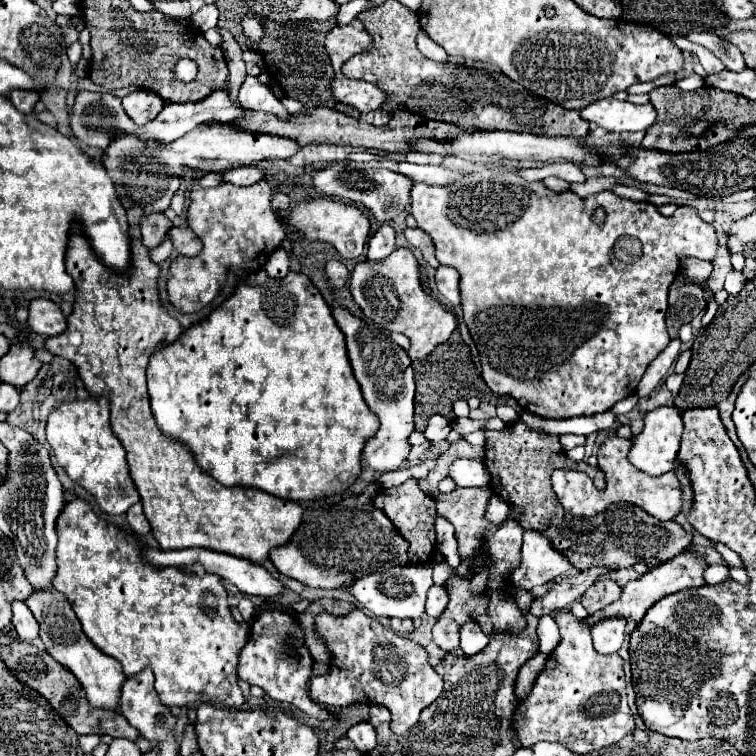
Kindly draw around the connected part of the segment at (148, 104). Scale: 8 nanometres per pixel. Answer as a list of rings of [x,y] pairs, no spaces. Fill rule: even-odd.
[[[135,90],[123,98],[123,108],[135,124],[147,124],[159,116],[165,102],[151,90]]]

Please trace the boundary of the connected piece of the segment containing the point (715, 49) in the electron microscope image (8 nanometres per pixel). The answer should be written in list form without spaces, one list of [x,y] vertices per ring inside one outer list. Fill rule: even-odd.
[[[695,32],[695,34],[693,34],[693,40],[695,40],[697,44],[701,44],[701,46],[709,48],[709,50],[725,64],[727,70],[731,70],[731,72],[741,72],[741,70],[747,68],[743,56],[741,56],[741,52],[739,52],[739,48],[733,46],[731,42],[719,38],[717,34],[713,34],[713,32]]]

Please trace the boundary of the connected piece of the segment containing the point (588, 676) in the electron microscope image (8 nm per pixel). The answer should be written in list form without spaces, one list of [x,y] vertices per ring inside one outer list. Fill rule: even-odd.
[[[559,610],[553,618],[561,640],[549,654],[527,698],[517,702],[511,718],[519,742],[523,748],[541,740],[559,742],[579,754],[615,746],[635,726],[625,696],[623,660],[619,654],[599,654],[591,644],[589,628],[569,610]]]

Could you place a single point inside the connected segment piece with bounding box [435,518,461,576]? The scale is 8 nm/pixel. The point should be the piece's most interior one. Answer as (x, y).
(446, 544)

